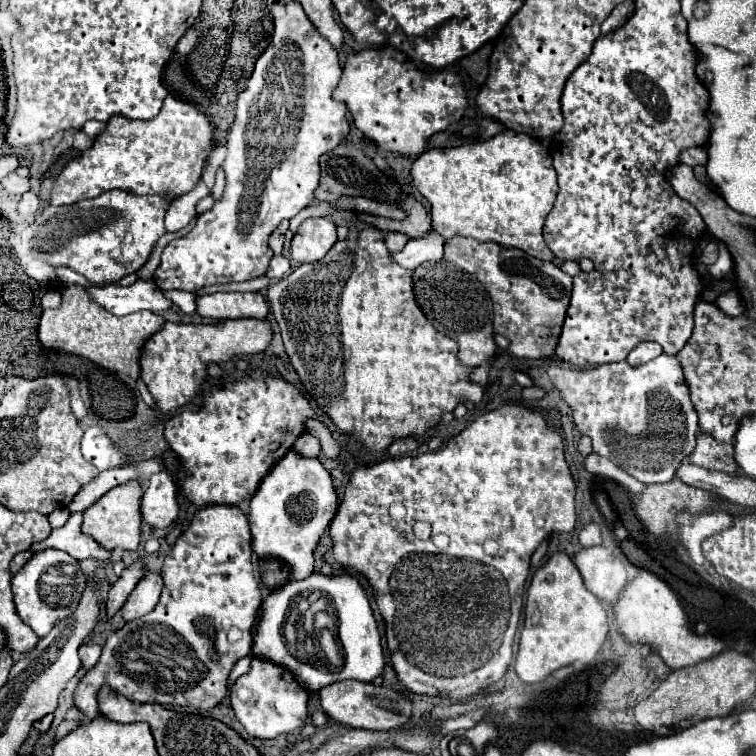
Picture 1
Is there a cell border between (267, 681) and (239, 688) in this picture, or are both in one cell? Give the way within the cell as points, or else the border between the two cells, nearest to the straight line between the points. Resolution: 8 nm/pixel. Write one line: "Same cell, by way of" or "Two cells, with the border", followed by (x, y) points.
Same cell, by way of (238, 686)

